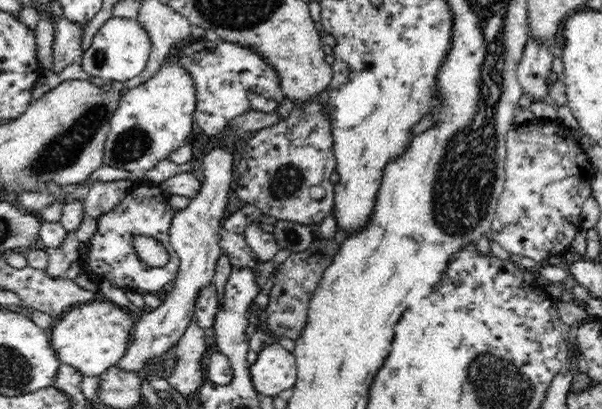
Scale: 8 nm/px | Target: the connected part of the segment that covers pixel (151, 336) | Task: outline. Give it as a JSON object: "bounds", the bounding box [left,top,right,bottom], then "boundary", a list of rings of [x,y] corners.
{"bounds":[118,146,233,373],"boundary":[[[224,146],[211,148],[201,160],[204,180],[197,196],[191,199],[191,204],[180,210],[173,217],[170,229],[170,243],[178,254],[178,270],[174,276],[174,288],[158,307],[143,311],[134,324],[134,341],[127,348],[123,358],[119,359],[118,367],[129,372],[141,373],[150,360],[163,358],[167,355],[183,332],[194,319],[196,298],[205,288],[214,286],[213,278],[217,261],[221,256],[219,250],[219,232],[221,218],[226,213],[227,194],[233,184],[233,151]]]}

